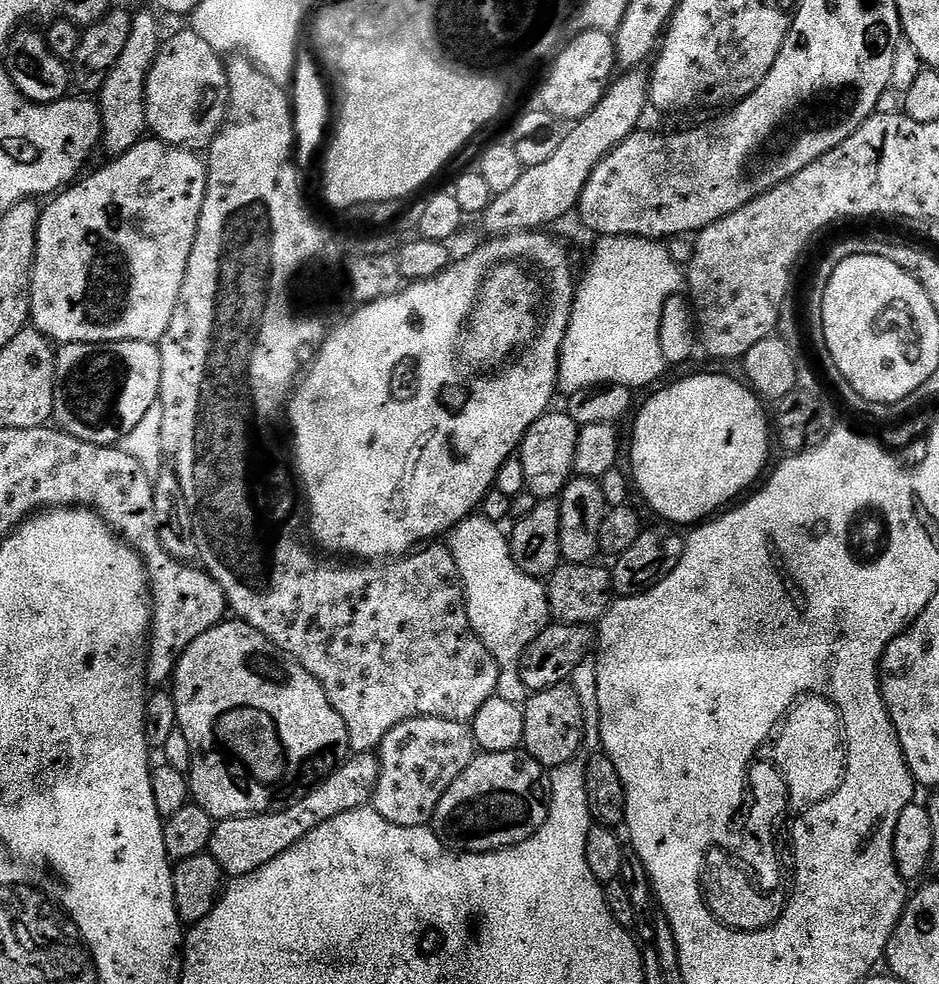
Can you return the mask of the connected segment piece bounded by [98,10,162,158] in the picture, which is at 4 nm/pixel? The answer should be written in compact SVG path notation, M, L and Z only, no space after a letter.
M152 10L147 11L140 13L137 11L133 15L126 50L122 50L116 65L108 69L103 77L104 85L100 88L98 107L102 129L102 148L104 144L105 150L109 152L107 155L112 158L121 156L126 150L133 148L146 132L148 119L144 113L144 83L162 43L160 24L156 21L157 13Z

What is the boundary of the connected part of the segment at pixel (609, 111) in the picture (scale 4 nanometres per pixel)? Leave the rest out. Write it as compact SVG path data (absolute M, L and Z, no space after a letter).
M632 70L617 79L598 106L584 120L577 120L564 133L562 146L558 146L554 158L538 162L538 166L524 168L521 178L510 190L493 195L492 205L482 213L484 228L492 238L510 236L514 232L534 232L547 229L547 224L563 218L567 212L577 211L582 190L594 174L598 162L606 158L631 132L637 131L644 107L650 104L648 86L650 83L643 71Z

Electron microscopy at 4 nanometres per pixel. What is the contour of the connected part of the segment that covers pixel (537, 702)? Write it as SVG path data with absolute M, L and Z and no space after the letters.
M567 683L557 684L555 688L544 688L541 692L533 692L524 701L524 743L523 751L533 756L546 770L562 766L566 762L577 759L581 755L580 747L584 744L584 704L574 689Z

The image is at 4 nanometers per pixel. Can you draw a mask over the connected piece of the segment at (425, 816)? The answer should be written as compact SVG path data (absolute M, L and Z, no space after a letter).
M419 716L410 718L394 726L380 743L378 757L380 776L376 788L372 792L370 806L386 822L394 822L394 826L414 826L427 828L434 818L434 810L438 810L438 802L442 802L442 794L454 786L456 779L470 766L470 762L478 754L476 739L472 737L471 727L463 720L447 720L441 716Z

